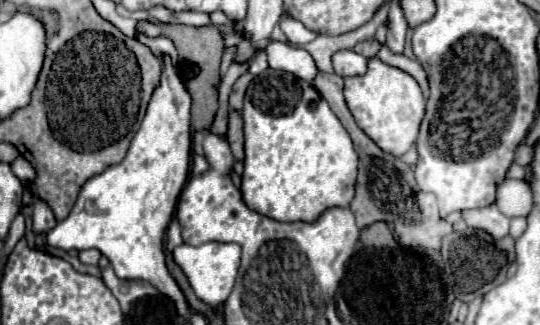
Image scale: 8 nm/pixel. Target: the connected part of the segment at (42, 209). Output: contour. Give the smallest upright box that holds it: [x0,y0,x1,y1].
[33,200,57,232]

